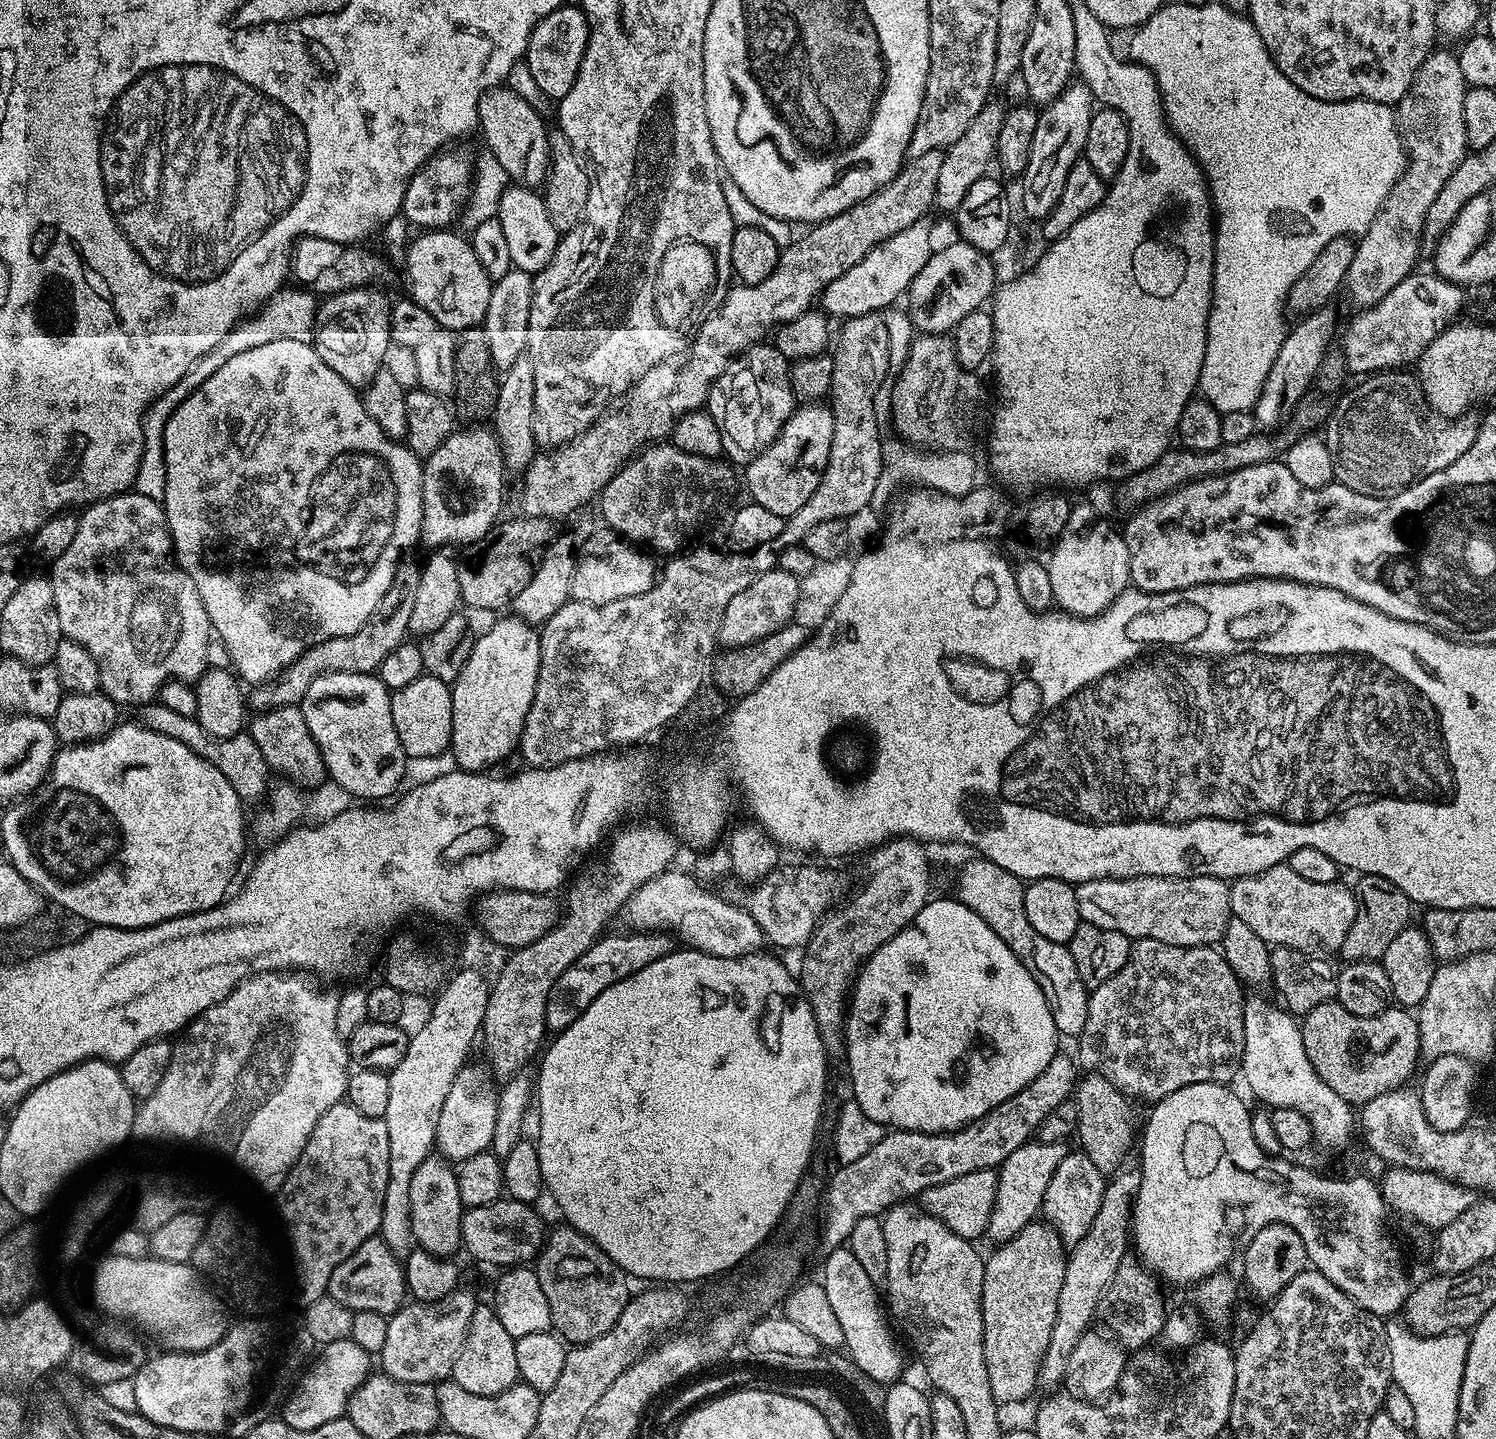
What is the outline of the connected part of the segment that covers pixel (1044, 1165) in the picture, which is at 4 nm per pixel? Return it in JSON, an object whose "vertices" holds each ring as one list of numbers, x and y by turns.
{"vertices":[[1029,1142,1018,1146,1018,1150,1014,1150,1014,1154,1004,1160,998,1169,1000,1185,996,1191,994,1210,990,1214,987,1239,1003,1242,1014,1238,1027,1224,1033,1223,1041,1215,1046,1186,1050,1186,1050,1178,1054,1178,1054,1170,1058,1170,1066,1154,1064,1147,1063,1143]]}

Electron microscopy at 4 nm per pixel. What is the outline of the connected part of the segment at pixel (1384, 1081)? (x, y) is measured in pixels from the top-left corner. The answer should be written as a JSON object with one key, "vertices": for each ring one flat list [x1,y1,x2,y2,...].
{"vertices":[[1335,1002,1314,1006,1314,1010,1310,1010,1308,1015,1303,1017,1302,1029,1306,1054,1314,1070,1322,1078,1322,1082,1326,1082,1330,1089,1340,1094,1351,1106,1363,1106,1366,1102,1378,1098,1378,1094,1395,1092,1397,1088,1405,1087,1416,1063,1422,1060,1417,1017,1399,1006,1390,1006,1377,1016,1355,1016]]}

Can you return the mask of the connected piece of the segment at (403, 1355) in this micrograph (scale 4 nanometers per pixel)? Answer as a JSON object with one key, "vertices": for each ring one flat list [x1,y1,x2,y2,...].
{"vertices":[[461,1286,456,1289,455,1292,446,1294,446,1298,438,1298,437,1300,416,1300,415,1302,405,1303,403,1308,398,1309,396,1312,392,1313,391,1316,387,1317,386,1324,388,1324,388,1329,384,1332,384,1345,380,1348,380,1360,378,1356,378,1364,382,1367,383,1375,394,1378,398,1382,414,1382,415,1384,430,1384,433,1386,439,1385,441,1382,447,1381,452,1375,454,1370,454,1362,458,1358,458,1354,462,1350,462,1342,466,1342,466,1334,470,1330,470,1322,474,1318,478,1307,478,1301,476,1301,476,1296,472,1292,467,1292,467,1287]]}

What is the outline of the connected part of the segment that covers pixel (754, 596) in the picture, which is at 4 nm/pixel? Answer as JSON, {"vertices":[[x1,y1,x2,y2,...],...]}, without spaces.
{"vertices":[[777,566,770,572,760,574,756,580,746,586,726,606,722,614,720,629,716,635,719,647,724,650,735,650,755,645,757,640,766,638,771,632,777,631,793,619,795,603,798,602,801,577,792,572,783,572]]}

